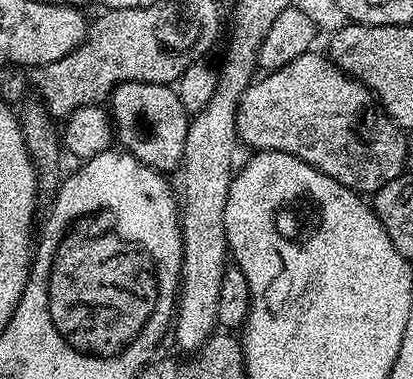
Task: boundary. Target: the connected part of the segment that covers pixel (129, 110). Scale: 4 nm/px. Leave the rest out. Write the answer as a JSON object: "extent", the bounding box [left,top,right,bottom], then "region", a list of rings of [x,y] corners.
{"extent":[111,82,191,172],"region":[[[131,82],[116,98],[117,103],[111,106],[111,121],[115,127],[116,141],[121,141],[120,145],[128,153],[152,170],[170,172],[169,170],[175,169],[176,166],[178,169],[185,161],[185,145],[191,116],[185,111],[183,104],[179,104],[176,89],[169,84]]]}

